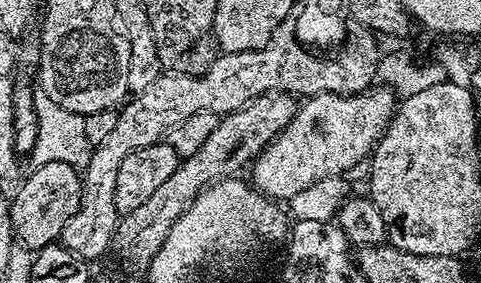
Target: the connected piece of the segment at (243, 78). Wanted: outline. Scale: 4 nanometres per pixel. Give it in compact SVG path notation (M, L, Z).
M268 44L264 48L249 50L248 52L223 52L216 55L212 59L207 71L201 76L189 76L186 74L159 75L153 82L153 86L134 93L118 109L119 117L117 118L117 126L113 126L113 130L100 144L94 145L90 149L85 161L85 167L81 172L81 179L83 181L81 202L77 206L73 218L69 218L69 222L65 222L65 226L59 235L58 243L62 247L68 248L74 256L79 257L84 262L99 260L103 255L108 255L117 223L117 213L115 211L117 170L121 167L121 162L125 159L125 154L133 154L133 150L144 148L150 144L160 143L170 133L171 129L178 126L181 122L185 122L185 118L189 118L193 114L197 114L198 112L213 112L216 114L235 112L239 108L244 108L249 101L256 100L258 96L266 96L272 92L287 92L288 95L296 98L310 98L320 96L321 94L355 96L358 92L366 92L376 81L375 71L378 64L373 64L373 50L381 50L381 46L363 48L363 64L361 64L361 72L359 74L353 74L353 76L345 76L345 74L343 76L337 76L335 74L333 80L327 80L327 76L321 76L321 78L313 78L313 80L307 82L307 80L295 78L293 74L285 74L285 70L281 68L281 64L279 64L279 60L275 56L277 52L271 52Z

